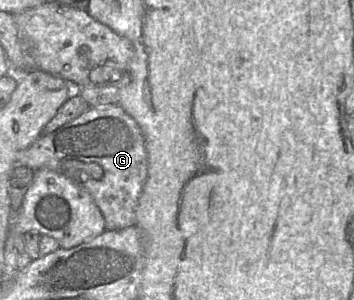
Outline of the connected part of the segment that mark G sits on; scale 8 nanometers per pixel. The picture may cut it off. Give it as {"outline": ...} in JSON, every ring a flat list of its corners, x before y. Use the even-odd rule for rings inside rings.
{"outline":[[117,104,90,107,54,132,41,135,27,149,17,154,16,165,23,165,32,170,49,169,78,183,93,198,99,208,105,221,106,230,122,230,136,225,136,207,147,178,147,151,141,128],[90,162,96,163,102,168,103,173,99,179,91,178,90,174,82,170,84,167,89,167]]}

